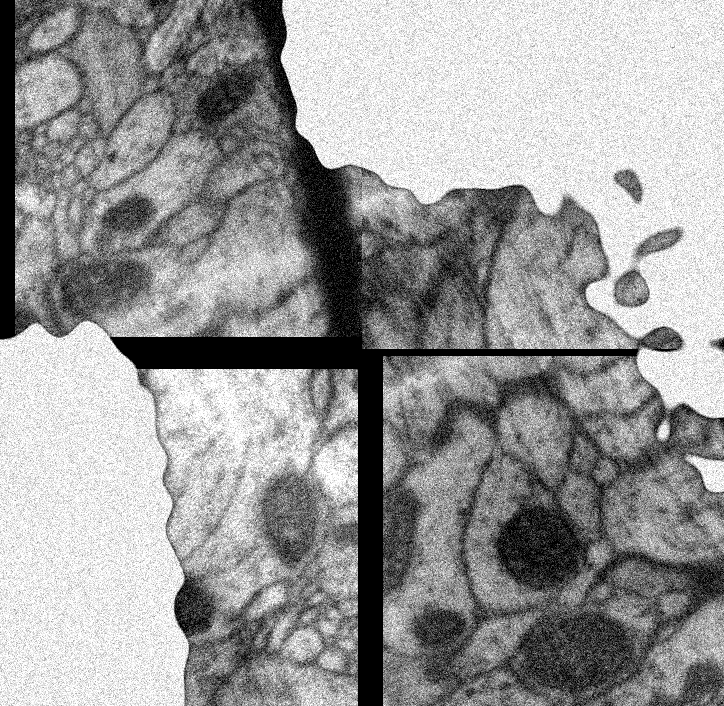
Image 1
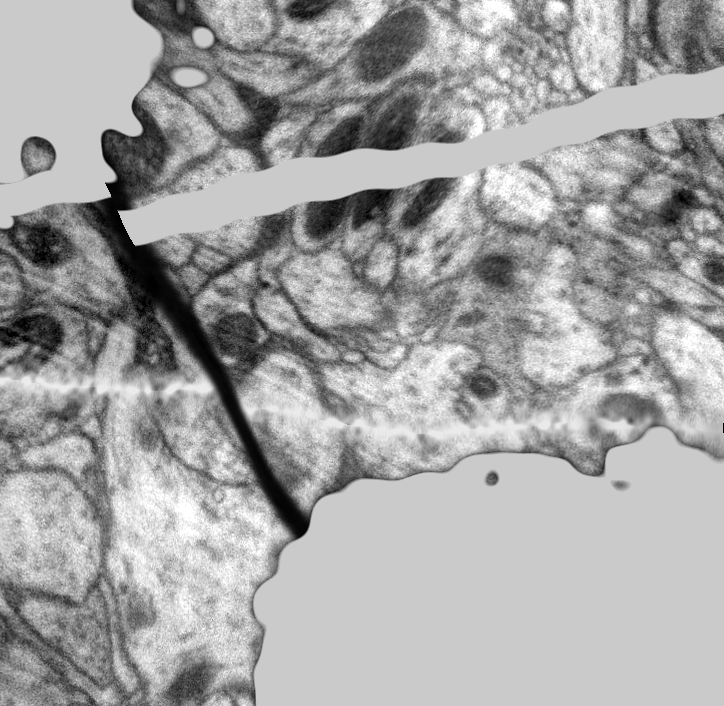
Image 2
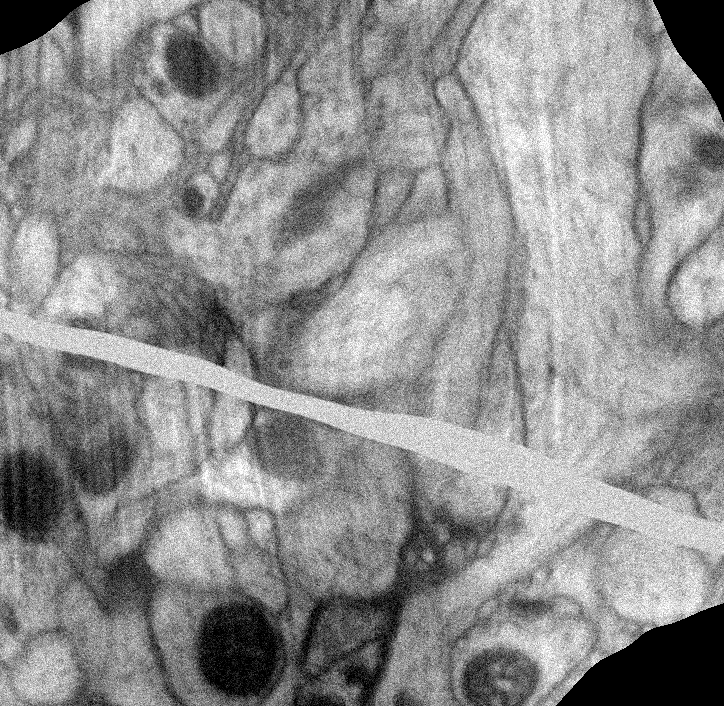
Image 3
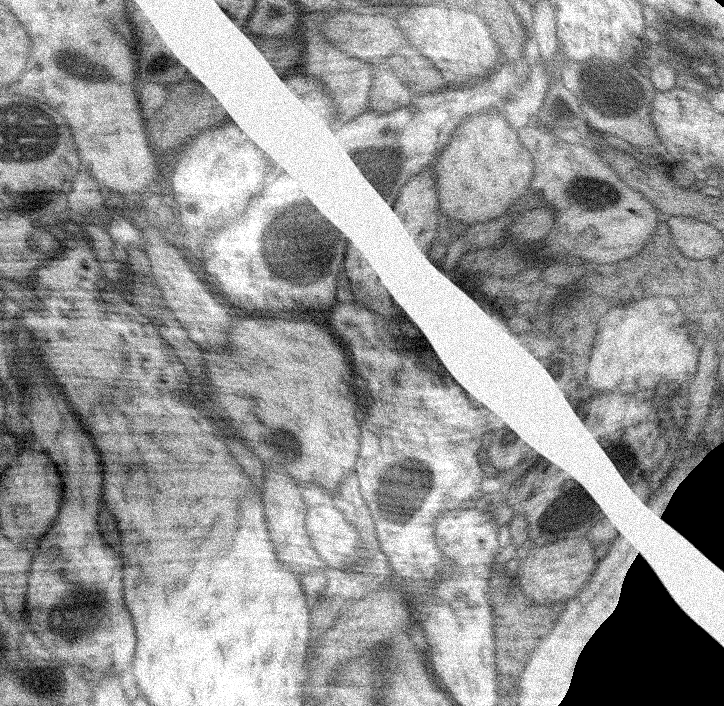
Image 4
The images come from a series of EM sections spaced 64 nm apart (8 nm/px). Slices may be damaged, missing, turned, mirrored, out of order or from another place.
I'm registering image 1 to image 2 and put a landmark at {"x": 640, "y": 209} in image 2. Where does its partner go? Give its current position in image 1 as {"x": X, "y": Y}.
{"x": 152, "y": 14}

